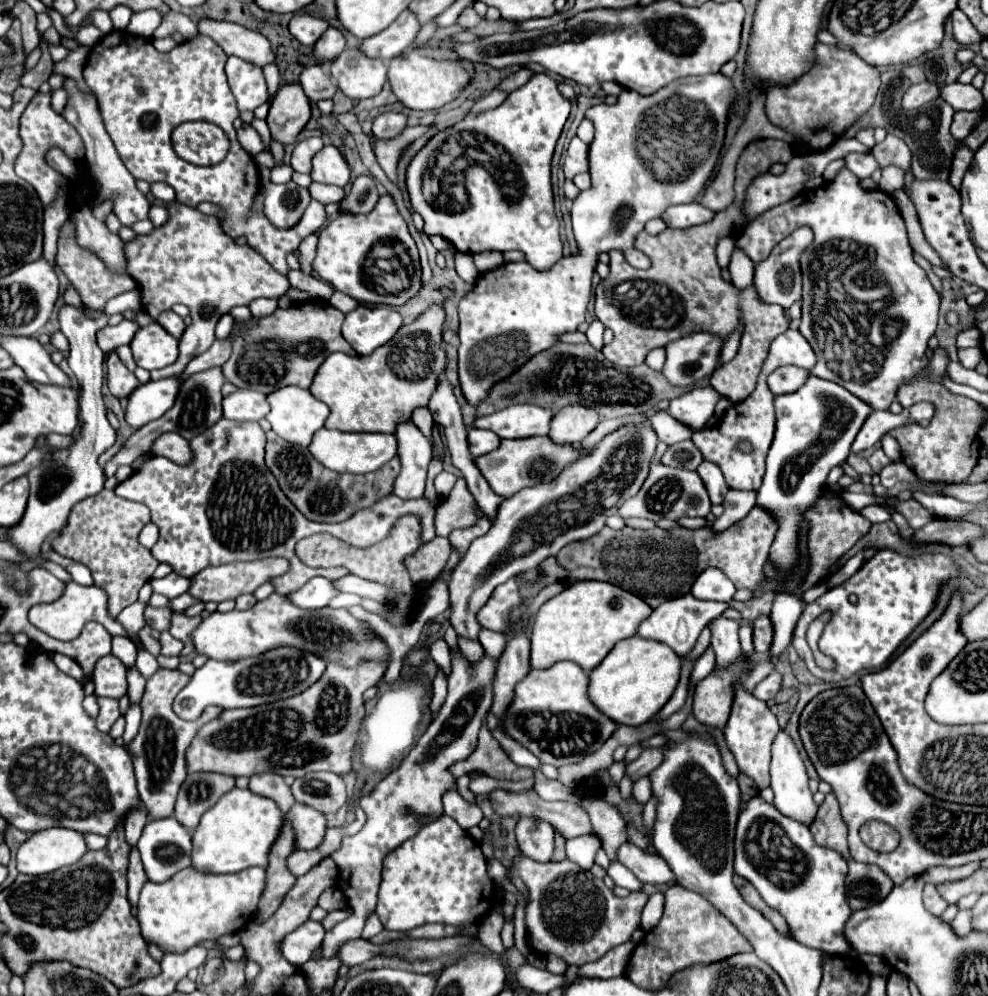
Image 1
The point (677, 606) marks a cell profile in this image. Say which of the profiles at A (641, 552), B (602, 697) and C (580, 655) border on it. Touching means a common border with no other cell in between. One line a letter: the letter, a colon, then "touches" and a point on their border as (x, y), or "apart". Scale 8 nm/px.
A: touches (671, 598)
B: touches (661, 642)
C: touches (643, 620)

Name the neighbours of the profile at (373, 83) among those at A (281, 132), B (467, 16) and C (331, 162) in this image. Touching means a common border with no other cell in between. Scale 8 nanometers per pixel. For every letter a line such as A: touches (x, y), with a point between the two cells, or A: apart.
A: apart
B: apart
C: apart

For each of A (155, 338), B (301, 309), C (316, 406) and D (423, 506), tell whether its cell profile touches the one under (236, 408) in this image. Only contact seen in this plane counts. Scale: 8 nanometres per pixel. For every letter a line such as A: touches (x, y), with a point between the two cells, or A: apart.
A: apart
B: touches (253, 390)
C: touches (269, 406)
D: touches (238, 420)

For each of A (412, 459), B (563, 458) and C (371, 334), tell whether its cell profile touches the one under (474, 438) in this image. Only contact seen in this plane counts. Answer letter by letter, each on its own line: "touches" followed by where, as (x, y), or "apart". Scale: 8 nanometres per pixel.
A: apart
B: touches (489, 452)
C: apart

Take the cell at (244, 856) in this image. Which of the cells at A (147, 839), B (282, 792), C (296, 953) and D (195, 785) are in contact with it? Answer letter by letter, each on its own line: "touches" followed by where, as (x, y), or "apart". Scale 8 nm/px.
A: touches (191, 849)
B: touches (268, 798)
C: apart
D: touches (210, 808)

